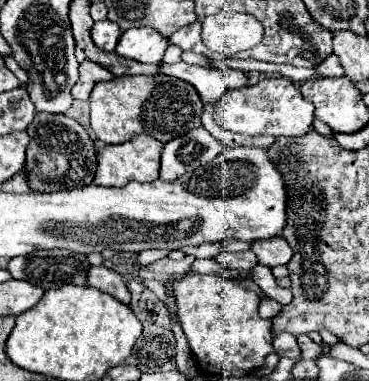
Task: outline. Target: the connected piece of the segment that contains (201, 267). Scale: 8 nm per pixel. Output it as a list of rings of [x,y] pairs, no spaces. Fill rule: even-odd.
[[[195,259],[195,263],[191,265],[191,271],[187,275],[193,273],[219,273],[223,271],[221,265],[215,265],[215,259]]]

